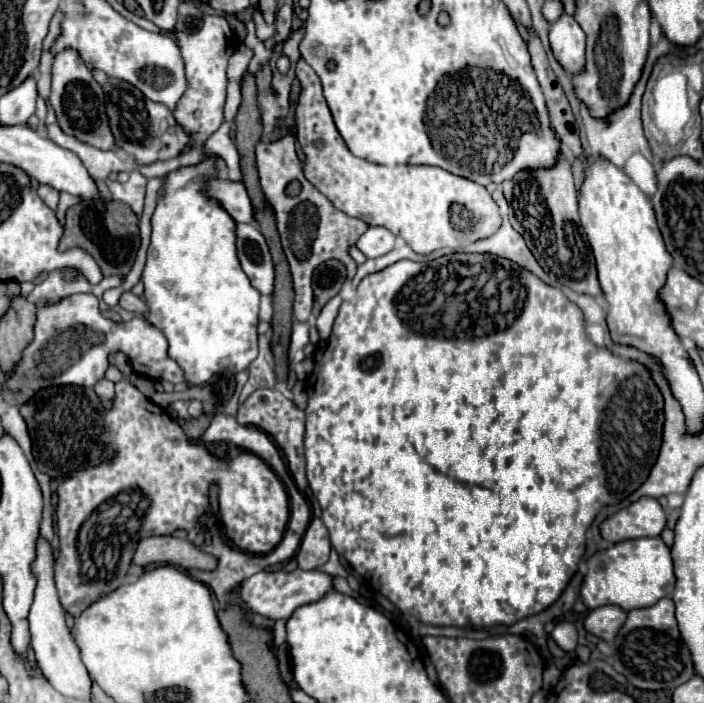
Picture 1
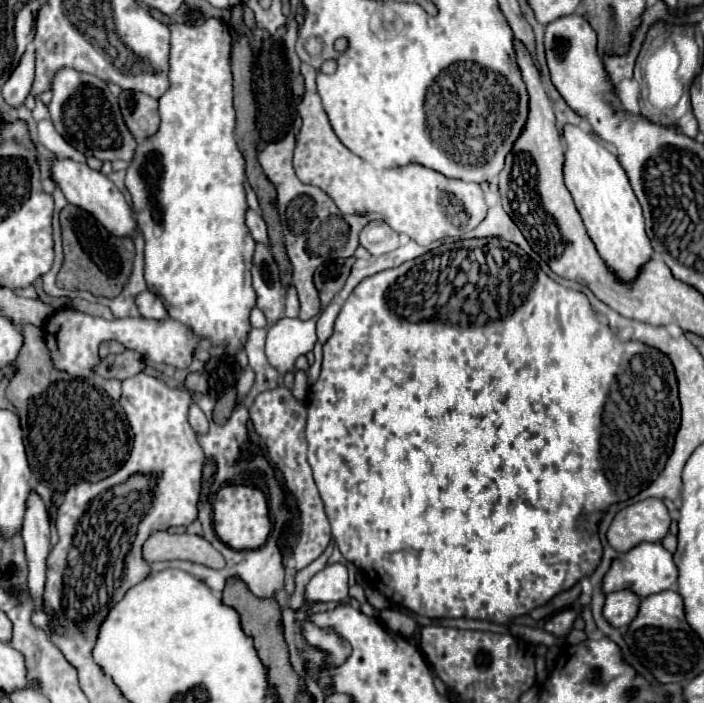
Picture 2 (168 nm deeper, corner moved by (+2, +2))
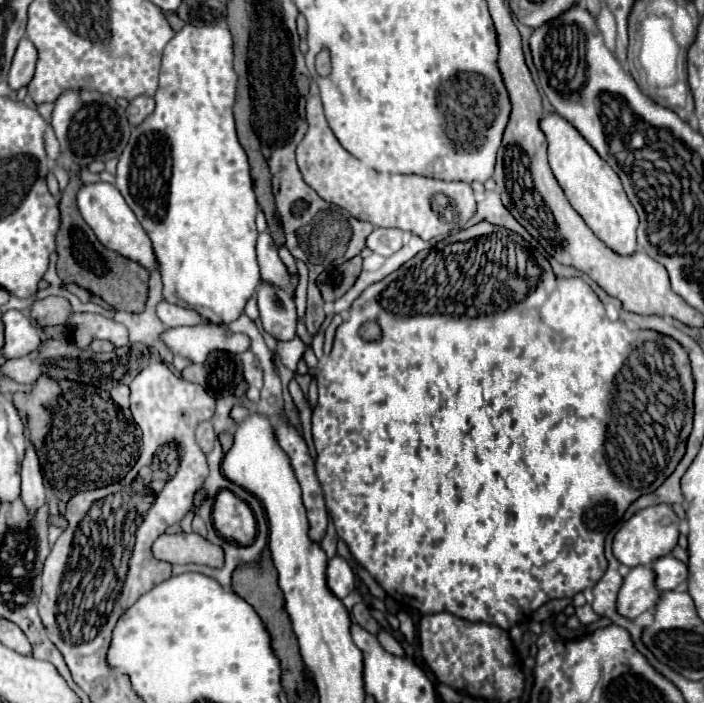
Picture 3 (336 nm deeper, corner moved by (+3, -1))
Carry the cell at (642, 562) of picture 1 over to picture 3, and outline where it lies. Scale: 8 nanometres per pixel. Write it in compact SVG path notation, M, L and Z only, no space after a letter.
M672 555L658 557L652 563L652 571L654 571L654 583L658 591L672 591L688 577L686 565Z

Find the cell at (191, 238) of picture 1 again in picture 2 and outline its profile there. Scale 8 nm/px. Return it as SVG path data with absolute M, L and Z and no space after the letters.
M205 20L201 26L171 24L169 52L169 88L159 98L159 130L137 142L135 156L129 162L125 186L133 198L133 210L145 238L145 280L157 294L169 318L193 328L201 336L195 358L209 360L209 350L227 344L241 350L249 324L249 312L255 306L251 286L251 266L255 240L245 228L245 160L235 142L233 78L231 78L231 34L220 20Z

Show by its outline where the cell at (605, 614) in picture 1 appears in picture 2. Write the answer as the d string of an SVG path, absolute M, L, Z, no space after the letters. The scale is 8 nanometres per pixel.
M629 588L621 592L611 592L605 600L603 616L615 628L625 628L633 620L633 616L637 616L639 604L641 604L641 596L637 596L635 592L629 592Z

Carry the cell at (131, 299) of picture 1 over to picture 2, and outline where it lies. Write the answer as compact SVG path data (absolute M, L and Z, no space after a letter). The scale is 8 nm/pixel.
M141 292L135 298L135 302L137 302L137 308L143 314L143 318L153 318L153 320L167 318L167 312L165 312L163 302L153 292Z

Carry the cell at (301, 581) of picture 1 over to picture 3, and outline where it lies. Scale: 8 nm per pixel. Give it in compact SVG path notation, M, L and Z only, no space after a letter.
M338 555L328 561L326 579L328 579L328 589L338 599L344 599L354 589L354 573L352 573L350 565L342 557L338 557Z

